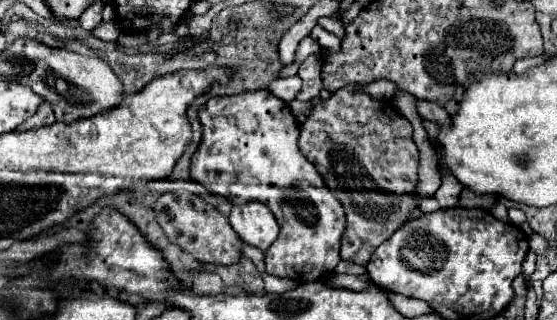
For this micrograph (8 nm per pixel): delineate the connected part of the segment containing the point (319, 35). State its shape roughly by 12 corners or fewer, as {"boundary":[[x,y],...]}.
{"boundary":[[320,25],[310,31],[310,37],[330,51],[340,51],[338,37]]}

